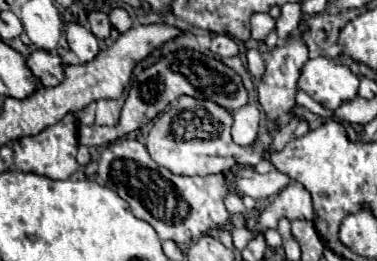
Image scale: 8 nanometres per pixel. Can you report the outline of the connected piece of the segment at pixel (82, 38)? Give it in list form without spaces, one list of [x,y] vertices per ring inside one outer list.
[[[78,23],[66,25],[66,37],[68,37],[70,49],[78,55],[82,63],[90,63],[100,53],[100,41]]]

